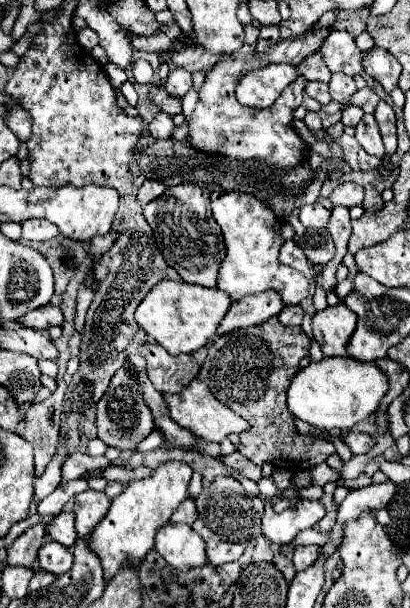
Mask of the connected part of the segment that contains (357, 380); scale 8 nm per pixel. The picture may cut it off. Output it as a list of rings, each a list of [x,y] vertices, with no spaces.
[[[345,356],[321,358],[319,362],[311,362],[293,376],[287,388],[287,408],[295,418],[313,426],[325,430],[345,430],[377,410],[377,404],[385,396],[387,386],[387,376],[375,364],[355,362]]]

